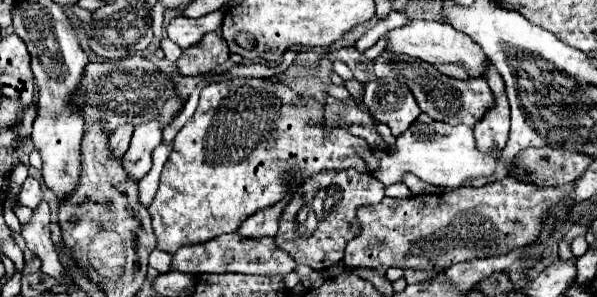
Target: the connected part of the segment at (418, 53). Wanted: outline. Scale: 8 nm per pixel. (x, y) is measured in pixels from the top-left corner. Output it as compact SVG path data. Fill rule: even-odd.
M416 19L412 23L408 23L406 27L392 29L388 35L390 35L390 39L388 39L386 51L404 53L404 55L416 57L416 59L426 61L426 63L456 63L472 79L478 79L478 77L486 75L488 57L484 55L484 51L468 35L452 29L450 25L444 25L444 23L438 23L438 21L418 21Z

